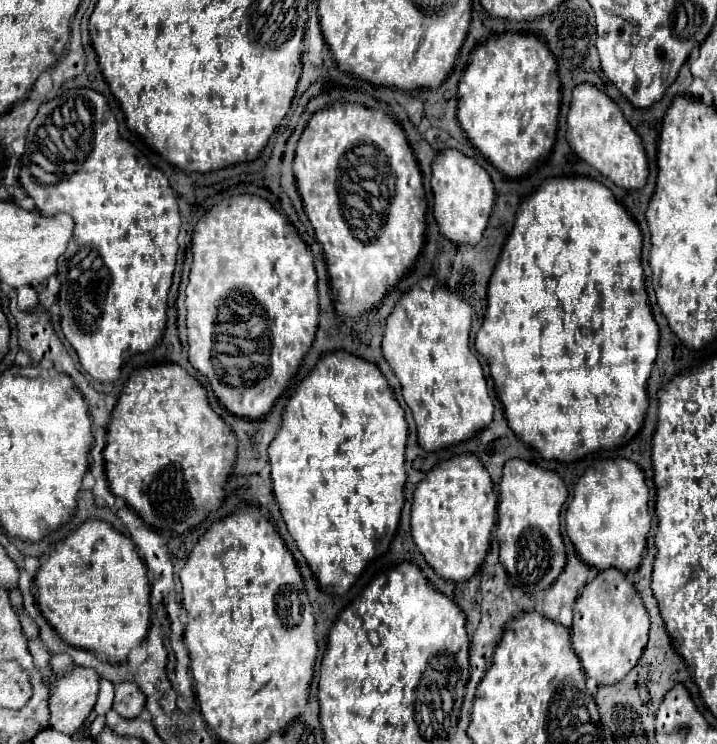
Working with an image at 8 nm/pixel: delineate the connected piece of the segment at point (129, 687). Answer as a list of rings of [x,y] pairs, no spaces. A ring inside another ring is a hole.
[[[124,682],[124,684],[116,684],[116,698],[114,698],[114,710],[130,720],[130,718],[138,718],[144,704],[146,704],[146,696],[144,692],[138,690],[138,686],[134,682]]]

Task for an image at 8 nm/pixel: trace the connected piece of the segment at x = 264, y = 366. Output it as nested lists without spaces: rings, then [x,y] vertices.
[[[242,194],[216,204],[194,228],[194,262],[186,288],[190,364],[202,372],[228,412],[260,420],[282,396],[318,328],[312,252],[270,202]]]

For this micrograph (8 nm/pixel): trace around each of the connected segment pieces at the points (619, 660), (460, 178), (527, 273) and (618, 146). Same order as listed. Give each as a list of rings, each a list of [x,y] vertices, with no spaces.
[[[610,568],[598,572],[596,578],[584,586],[580,598],[576,600],[572,648],[576,650],[576,656],[580,658],[588,678],[594,678],[604,686],[616,684],[638,664],[648,640],[648,630],[648,612],[642,606],[636,588],[626,580],[624,572]]]
[[[444,150],[432,162],[432,192],[434,192],[434,216],[440,234],[454,244],[476,246],[482,240],[484,228],[488,224],[496,192],[488,172],[478,166],[472,158],[460,154],[458,150]]]
[[[584,176],[572,178],[548,178],[532,196],[528,196],[516,214],[514,228],[502,248],[500,260],[494,268],[494,274],[488,284],[488,310],[482,328],[476,334],[476,350],[490,360],[490,374],[496,384],[496,392],[504,404],[508,426],[516,432],[516,436],[526,442],[528,446],[536,448],[544,460],[558,460],[558,462],[576,462],[596,450],[616,448],[638,434],[644,424],[644,416],[648,410],[648,392],[646,384],[656,360],[658,352],[658,324],[652,318],[648,308],[648,296],[644,288],[642,264],[640,264],[640,250],[642,250],[642,234],[626,212],[626,208],[616,202],[614,194],[600,182]]]
[[[580,84],[580,88],[576,88],[572,96],[566,140],[578,154],[578,158],[588,162],[616,186],[624,190],[642,190],[646,186],[650,170],[640,136],[624,120],[620,108],[612,100],[608,100],[602,90],[592,88],[592,84]]]

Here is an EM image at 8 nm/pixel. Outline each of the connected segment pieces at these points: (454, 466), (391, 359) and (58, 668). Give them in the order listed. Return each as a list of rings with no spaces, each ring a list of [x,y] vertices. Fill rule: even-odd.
[[[474,454],[436,464],[414,490],[412,538],[428,566],[444,580],[466,582],[482,566],[496,524],[496,492],[490,474]]]
[[[432,276],[422,278],[402,296],[388,316],[382,352],[402,384],[404,400],[418,426],[418,444],[426,452],[466,442],[494,418],[482,364],[470,350],[470,326],[470,304],[464,304]]]
[[[52,654],[48,664],[54,672],[66,672],[68,668],[72,668],[72,660],[68,660],[68,656],[64,656],[64,654]]]

